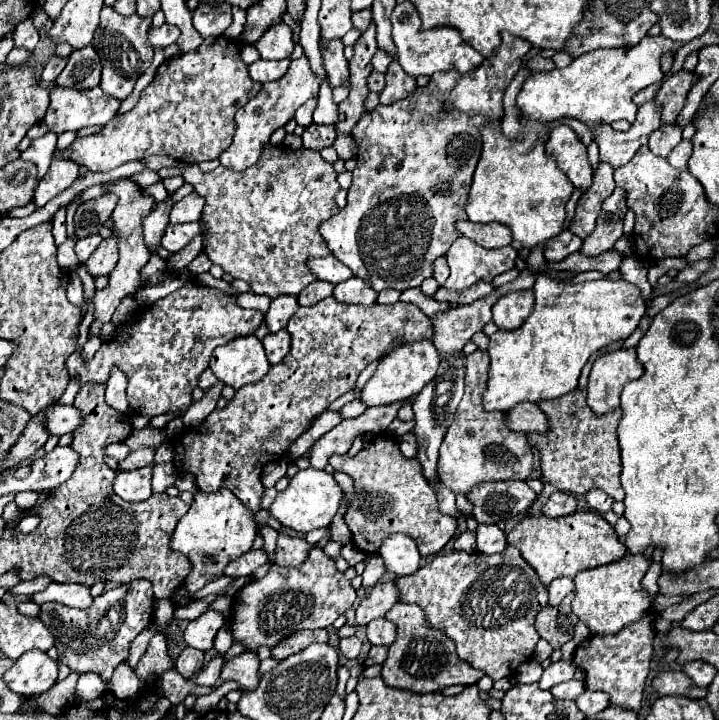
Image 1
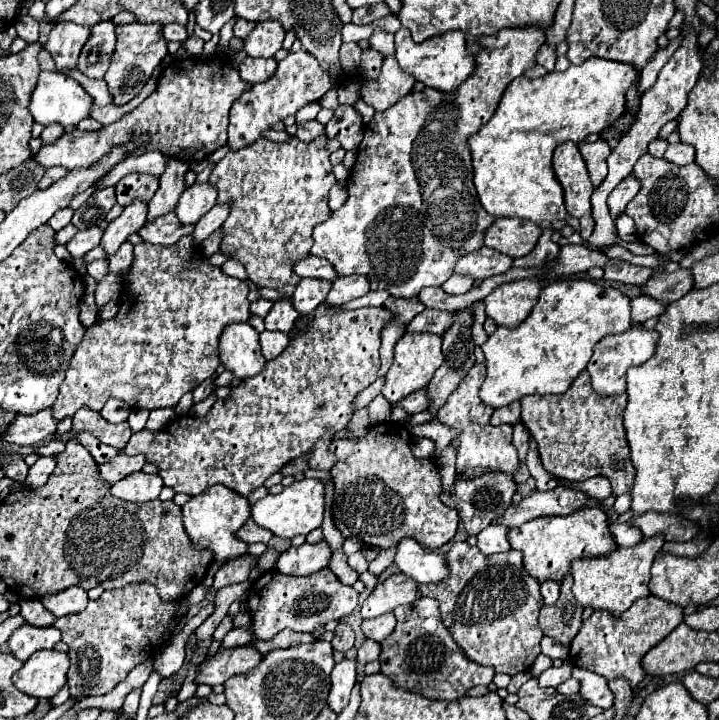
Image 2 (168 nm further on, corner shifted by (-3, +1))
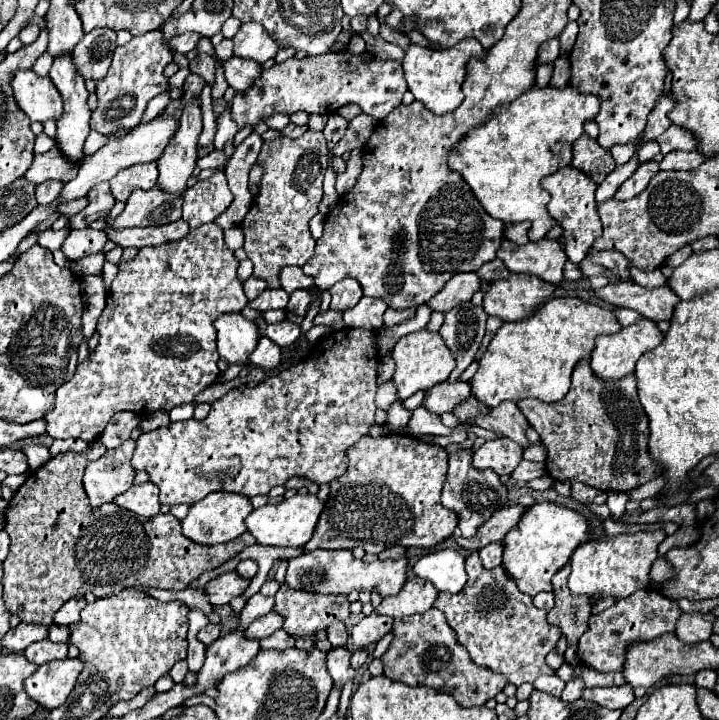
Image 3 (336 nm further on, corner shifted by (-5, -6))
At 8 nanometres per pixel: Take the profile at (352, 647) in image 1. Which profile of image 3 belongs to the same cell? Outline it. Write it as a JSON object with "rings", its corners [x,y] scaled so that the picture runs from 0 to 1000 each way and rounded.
{"rings":[[[466,863],[460,865],[460,871],[455,871],[455,888],[463,899],[477,899],[483,896],[483,876],[480,876],[480,865],[477,863]]]}

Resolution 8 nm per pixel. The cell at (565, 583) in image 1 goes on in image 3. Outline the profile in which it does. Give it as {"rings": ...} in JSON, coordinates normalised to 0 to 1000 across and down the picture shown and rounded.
{"rings":[[[747,824],[747,826],[741,829],[741,838],[744,838],[744,843],[750,843],[750,846],[766,849],[766,846],[769,846],[769,824]]]}

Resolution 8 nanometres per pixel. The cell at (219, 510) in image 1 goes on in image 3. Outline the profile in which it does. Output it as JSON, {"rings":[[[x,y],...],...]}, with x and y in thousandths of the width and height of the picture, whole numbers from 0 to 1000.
{"rings":[[[291,685],[277,699],[266,701],[263,715],[252,724],[255,743],[277,757],[305,757],[330,749],[344,738],[341,718],[352,710],[352,701],[346,699],[346,690],[330,688],[330,685]]]}

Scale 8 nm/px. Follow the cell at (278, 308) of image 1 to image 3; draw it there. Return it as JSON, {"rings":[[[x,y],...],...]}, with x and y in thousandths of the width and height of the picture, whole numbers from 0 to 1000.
{"rings":[[[391,446],[391,449],[382,449],[382,451],[371,451],[369,465],[380,476],[385,476],[388,482],[402,482],[416,471],[419,457],[416,457],[416,451],[405,449],[405,446]]]}

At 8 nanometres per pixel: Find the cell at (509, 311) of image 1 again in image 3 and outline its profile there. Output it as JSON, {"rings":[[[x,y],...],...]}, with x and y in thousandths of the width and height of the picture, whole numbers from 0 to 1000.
{"rings":[[[713,379],[705,388],[686,388],[672,407],[672,429],[677,438],[697,440],[700,446],[725,446],[741,429],[769,410],[772,399],[750,393],[747,385]]]}

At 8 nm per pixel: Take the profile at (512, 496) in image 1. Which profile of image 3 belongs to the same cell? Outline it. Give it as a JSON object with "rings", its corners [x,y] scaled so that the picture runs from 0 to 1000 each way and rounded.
{"rings":[[[638,624],[638,626],[624,629],[624,651],[622,651],[619,674],[616,674],[616,688],[613,688],[616,704],[636,713],[638,735],[641,735],[644,746],[658,743],[658,738],[663,738],[663,732],[675,721],[680,721],[680,715],[686,715],[686,710],[700,707],[705,699],[705,679],[694,668],[691,657],[686,657],[680,651],[672,651],[672,654],[661,651],[655,646],[655,635],[658,635],[658,629],[652,624]]]}

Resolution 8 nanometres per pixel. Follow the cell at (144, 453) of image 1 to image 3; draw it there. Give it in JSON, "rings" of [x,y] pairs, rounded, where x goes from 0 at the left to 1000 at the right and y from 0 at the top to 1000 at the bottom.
{"rings":[[[177,610],[168,621],[152,624],[140,638],[124,643],[115,660],[115,676],[127,704],[154,699],[163,688],[185,674],[188,651],[182,649],[182,629],[188,615]]]}

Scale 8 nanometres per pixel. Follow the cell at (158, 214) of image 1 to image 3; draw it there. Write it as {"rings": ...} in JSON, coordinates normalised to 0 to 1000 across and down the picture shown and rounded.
{"rings":[[[263,101],[263,107],[257,110],[257,118],[255,118],[255,160],[249,168],[249,182],[235,196],[235,201],[229,204],[227,215],[218,224],[218,232],[221,232],[218,257],[224,257],[224,263],[229,263],[235,268],[255,268],[260,263],[260,249],[266,246],[271,226],[274,226],[274,193],[280,188],[280,146],[271,138],[280,132],[282,121],[285,121],[282,107]]]}

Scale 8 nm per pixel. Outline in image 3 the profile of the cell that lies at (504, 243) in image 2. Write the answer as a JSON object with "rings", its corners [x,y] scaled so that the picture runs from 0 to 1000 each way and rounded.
{"rings":[[[700,332],[691,357],[713,379],[736,379],[772,399],[783,390],[783,365],[789,360],[775,332],[752,332],[733,340],[716,340]]]}

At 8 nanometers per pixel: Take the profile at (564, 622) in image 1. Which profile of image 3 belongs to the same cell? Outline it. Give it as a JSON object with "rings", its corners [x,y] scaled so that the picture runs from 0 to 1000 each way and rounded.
{"rings":[[[789,782],[766,804],[772,843],[761,849],[761,863],[766,868],[780,871],[791,893],[803,893],[803,888],[816,876],[816,860],[822,857],[822,840],[819,840],[816,826],[797,826],[791,821],[789,815],[791,793],[794,793],[794,785]]]}

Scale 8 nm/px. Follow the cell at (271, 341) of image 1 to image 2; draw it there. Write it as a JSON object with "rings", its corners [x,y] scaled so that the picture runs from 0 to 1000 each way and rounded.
{"rings":[[[369,458],[369,461],[363,461],[360,475],[363,475],[366,494],[371,500],[380,500],[380,497],[385,497],[399,483],[402,467],[396,461],[374,461],[374,458]]]}

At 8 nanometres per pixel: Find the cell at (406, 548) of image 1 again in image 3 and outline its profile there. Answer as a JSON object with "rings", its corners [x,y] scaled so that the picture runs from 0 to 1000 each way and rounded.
{"rings":[[[624,760],[586,774],[574,793],[580,801],[599,807],[611,821],[622,824],[638,824],[650,810],[647,774]]]}

